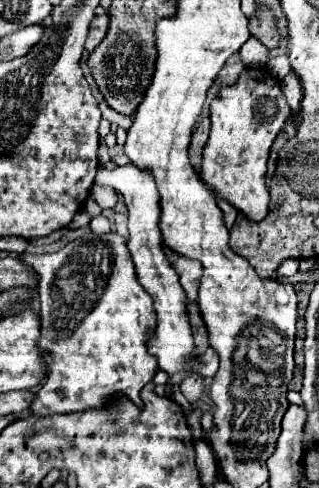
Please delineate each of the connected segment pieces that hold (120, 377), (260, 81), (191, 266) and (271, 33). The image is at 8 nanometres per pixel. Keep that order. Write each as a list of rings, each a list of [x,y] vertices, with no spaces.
[[[115,233],[101,237],[87,235],[85,239],[67,243],[57,253],[25,253],[23,263],[39,273],[41,337],[37,339],[37,347],[51,355],[45,381],[35,395],[29,411],[37,417],[45,417],[55,413],[101,409],[117,395],[127,397],[139,407],[139,391],[153,379],[157,371],[157,359],[147,349],[149,335],[155,331],[155,309],[151,295],[137,281],[125,239]]]
[[[245,69],[237,83],[223,87],[219,95],[211,103],[211,133],[209,141],[203,149],[203,161],[199,167],[199,177],[203,183],[215,193],[221,195],[231,207],[235,207],[241,215],[249,221],[261,221],[269,211],[269,189],[265,185],[265,171],[267,171],[267,157],[273,139],[277,137],[279,129],[287,121],[291,107],[285,101],[285,95],[279,87],[279,81],[269,75],[265,69]]]
[[[179,257],[173,263],[173,267],[175,267],[175,271],[181,279],[181,285],[187,293],[187,303],[193,303],[197,299],[197,289],[199,289],[199,279],[201,279],[201,263]]]
[[[257,7],[255,15],[251,19],[255,19],[257,23],[251,23],[249,33],[253,37],[257,37],[265,47],[275,49],[279,45],[279,31],[277,31],[277,25],[275,25],[275,15],[273,13],[267,13],[265,7]]]

